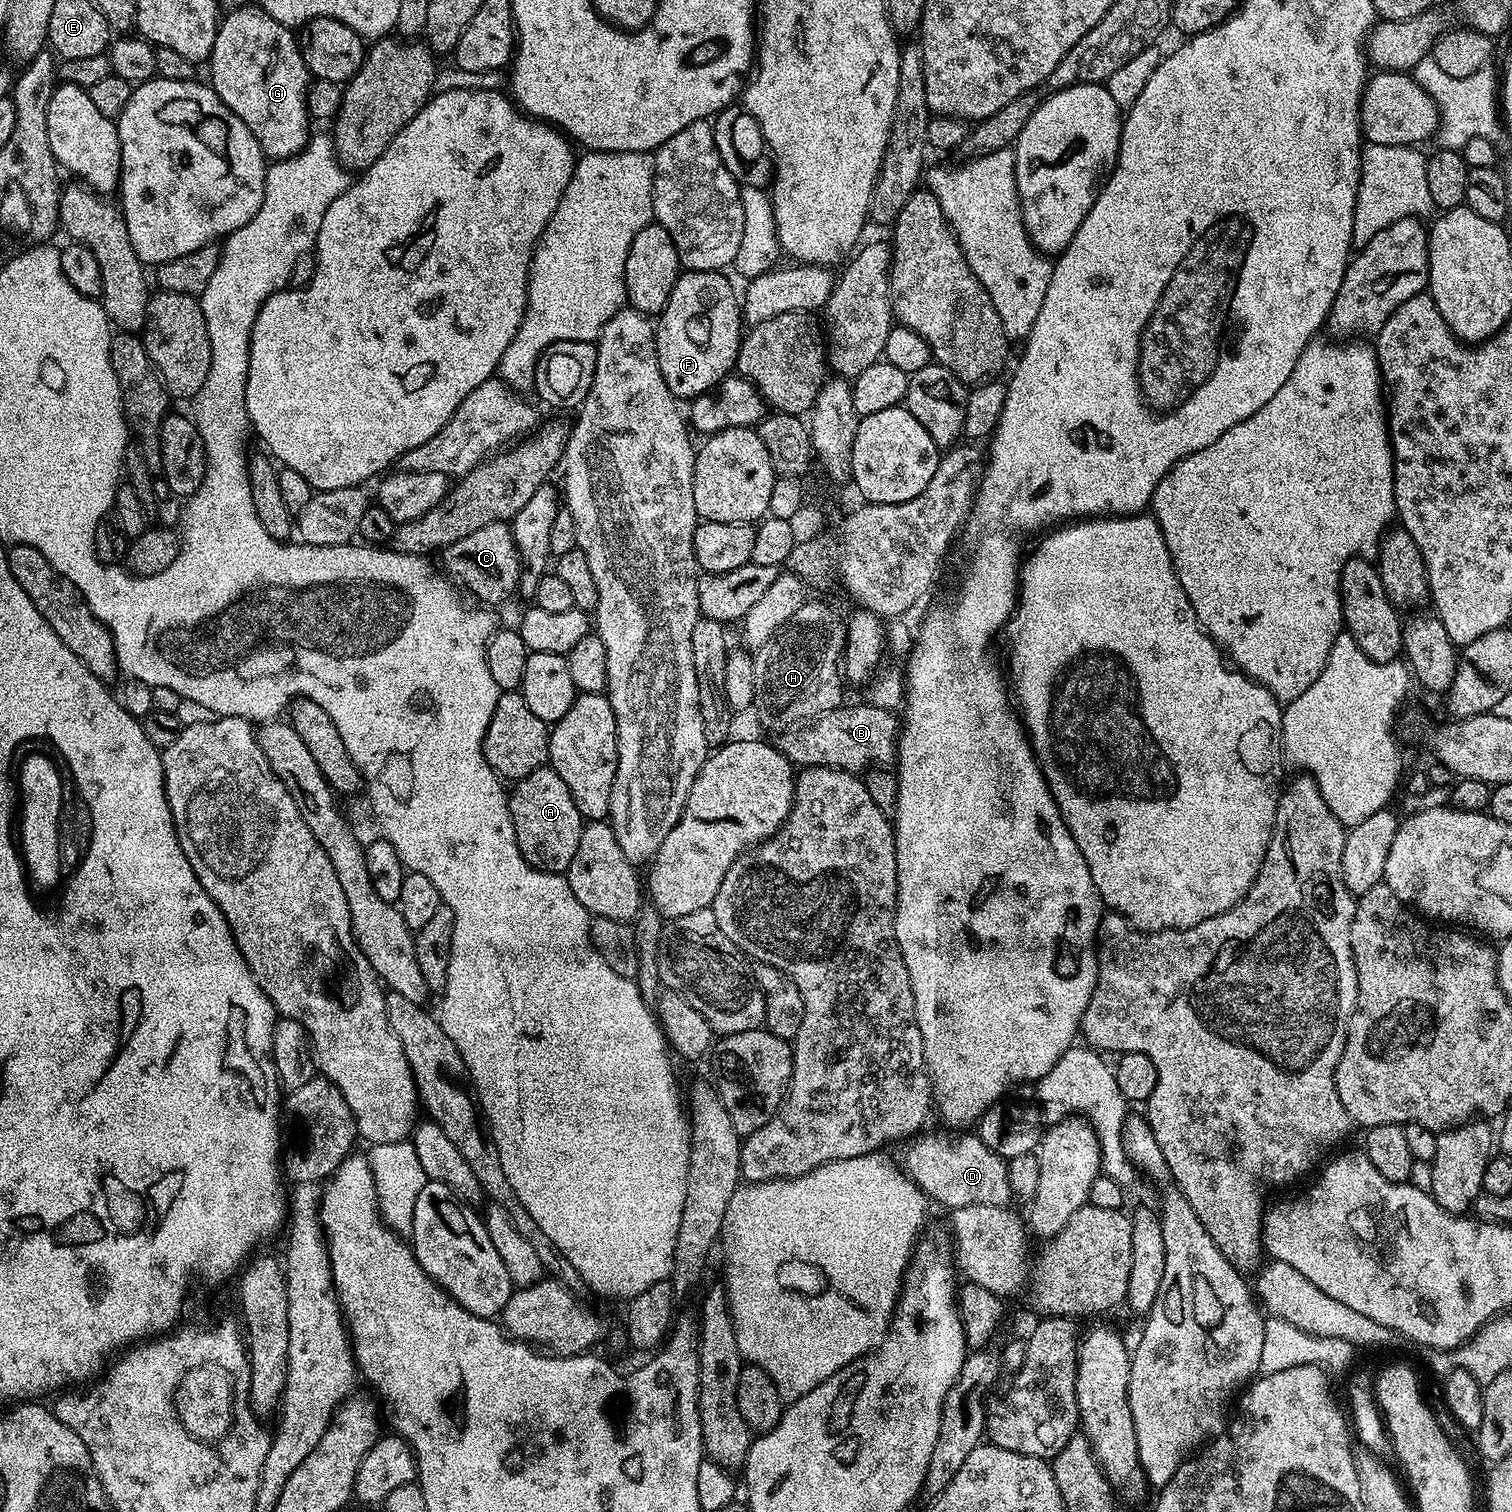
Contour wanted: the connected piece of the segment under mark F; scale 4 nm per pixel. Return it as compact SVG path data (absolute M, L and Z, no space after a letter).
M681 271L679 278L674 282L674 290L670 290L670 298L663 312L659 313L654 324L658 370L662 370L666 386L670 386L670 390L681 401L685 400L684 402L691 402L704 392L713 391L736 366L742 339L742 304L738 299L738 292L732 289L731 282L724 275L723 271Z

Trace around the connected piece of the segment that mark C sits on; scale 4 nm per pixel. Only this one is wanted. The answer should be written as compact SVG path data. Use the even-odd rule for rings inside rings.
M503 520L490 522L490 526L482 526L482 530L474 530L474 534L454 542L443 550L442 557L445 568L443 571L457 585L465 584L480 599L477 601L485 605L500 604L511 592L517 591L520 583L520 555L511 527Z

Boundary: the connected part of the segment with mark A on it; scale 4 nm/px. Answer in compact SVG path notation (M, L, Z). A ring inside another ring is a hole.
M545 766L515 781L508 792L508 809L520 852L529 866L539 872L567 873L586 821L578 806L574 806L574 798L570 798L566 782L558 778L556 771L551 766Z

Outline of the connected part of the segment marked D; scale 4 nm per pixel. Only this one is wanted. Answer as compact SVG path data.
M960 1134L957 1140L952 1136L924 1135L917 1135L907 1145L908 1153L902 1159L902 1167L908 1177L928 1195L929 1201L936 1203L937 1200L945 1204L948 1210L966 1206L1003 1208L1013 1203L1008 1161L987 1148L979 1135Z

